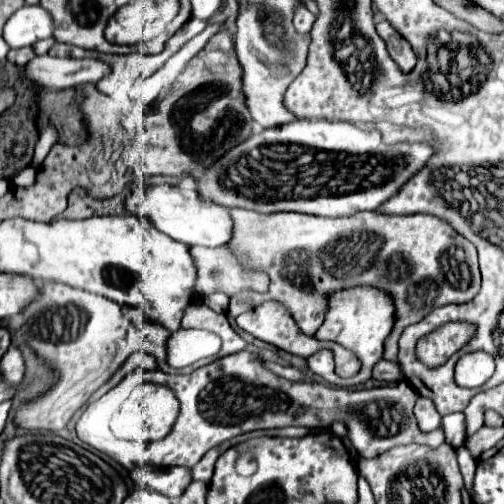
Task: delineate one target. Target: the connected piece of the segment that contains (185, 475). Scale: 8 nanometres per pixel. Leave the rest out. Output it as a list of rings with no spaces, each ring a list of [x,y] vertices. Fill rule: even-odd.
[[[136,468],[132,472],[140,488],[152,488],[168,498],[182,496],[184,488],[192,482],[190,468]]]

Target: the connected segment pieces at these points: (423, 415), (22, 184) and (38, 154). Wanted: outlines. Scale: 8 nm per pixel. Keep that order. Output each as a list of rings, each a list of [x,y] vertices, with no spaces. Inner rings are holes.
[[[418,398],[416,406],[414,406],[414,416],[418,420],[420,430],[424,430],[424,432],[440,428],[440,418],[442,416],[438,414],[438,410],[434,408],[434,402],[430,398]]]
[[[28,166],[28,168],[22,170],[20,174],[16,174],[16,176],[12,178],[12,182],[14,182],[14,186],[18,186],[18,188],[30,188],[30,186],[34,186],[34,182],[36,182],[36,170],[34,170],[32,166]]]
[[[40,128],[40,140],[34,150],[34,166],[40,166],[44,162],[44,158],[48,156],[50,148],[56,142],[58,142],[58,132],[54,132],[54,128]]]

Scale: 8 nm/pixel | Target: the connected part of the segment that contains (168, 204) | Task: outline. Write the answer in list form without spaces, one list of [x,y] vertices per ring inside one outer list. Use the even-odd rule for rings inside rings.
[[[160,184],[160,186],[152,186],[150,190],[142,186],[138,188],[128,200],[126,200],[126,208],[130,212],[134,212],[140,218],[150,218],[152,224],[162,230],[164,234],[168,234],[170,238],[184,242],[188,246],[222,246],[230,242],[230,236],[234,234],[234,222],[230,220],[230,208],[222,208],[220,204],[210,204],[210,200],[202,198],[198,194],[198,190],[194,190],[194,186],[182,186],[174,184]]]

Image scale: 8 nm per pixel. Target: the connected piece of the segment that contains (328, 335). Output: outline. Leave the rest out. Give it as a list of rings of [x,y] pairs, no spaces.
[[[354,286],[354,288],[330,292],[324,324],[318,328],[318,332],[316,332],[314,338],[318,338],[318,340],[332,340],[332,342],[338,342],[344,348],[352,350],[360,358],[362,370],[354,378],[340,378],[334,372],[334,368],[320,368],[320,366],[308,366],[308,368],[314,374],[322,376],[326,382],[330,382],[334,386],[342,386],[342,388],[352,388],[352,386],[360,386],[360,384],[368,382],[372,378],[374,364],[382,358],[386,336],[394,328],[394,316],[396,316],[394,302],[392,302],[390,294],[384,292],[384,290]]]

